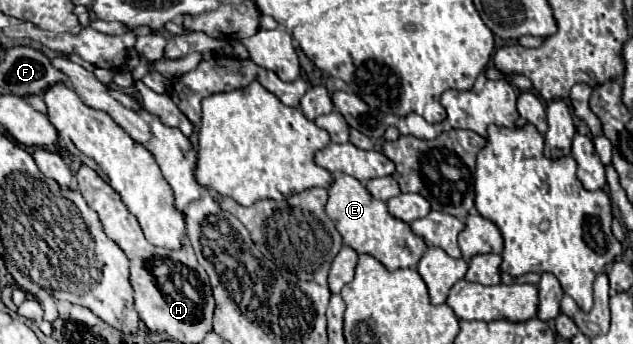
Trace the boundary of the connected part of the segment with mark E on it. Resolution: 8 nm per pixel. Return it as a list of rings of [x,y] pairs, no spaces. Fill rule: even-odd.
[[[335,174],[329,186],[329,200],[325,206],[327,216],[335,222],[335,228],[343,236],[343,242],[357,250],[357,254],[375,256],[387,270],[417,268],[419,258],[427,252],[429,244],[419,238],[411,226],[389,214],[387,204],[369,194],[369,190],[349,174]]]

